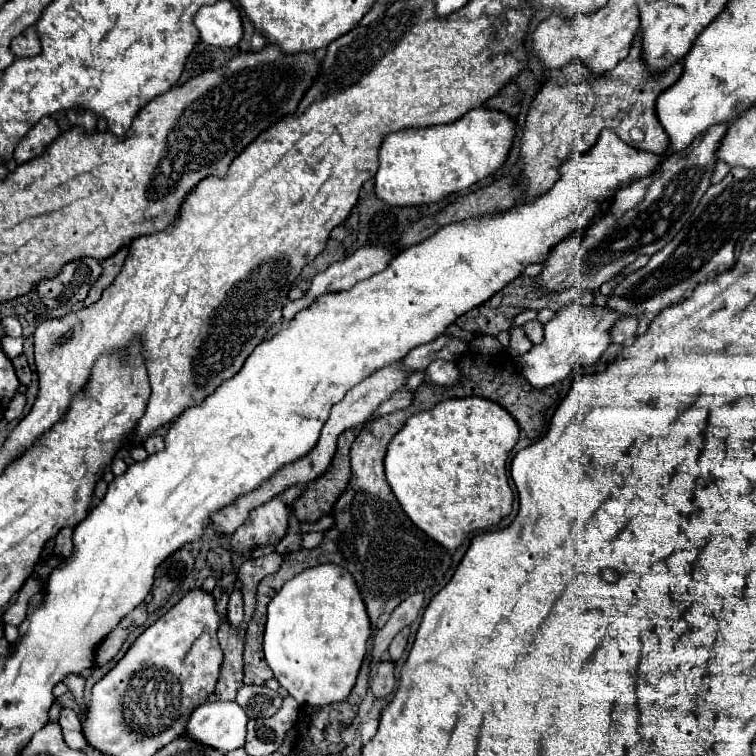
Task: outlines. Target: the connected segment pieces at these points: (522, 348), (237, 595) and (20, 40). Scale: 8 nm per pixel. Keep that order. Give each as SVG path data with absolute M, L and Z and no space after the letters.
M523 327L511 329L511 345L509 345L509 353L513 353L513 355L523 355L523 353L527 353L527 351L531 349L531 345L533 345L533 343L527 339Z
M233 589L227 605L227 621L231 625L241 625L243 623L243 597L239 589Z
M31 25L27 27L19 37L13 39L11 43L11 51L15 53L15 57L35 57L41 53L41 41L37 35L37 27Z

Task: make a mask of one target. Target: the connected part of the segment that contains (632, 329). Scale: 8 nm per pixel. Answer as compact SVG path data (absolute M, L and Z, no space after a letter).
M619 319L615 323L615 327L611 329L611 339L613 343L627 343L627 341L633 341L635 339L635 333L637 333L637 327L639 327L639 321L637 319Z

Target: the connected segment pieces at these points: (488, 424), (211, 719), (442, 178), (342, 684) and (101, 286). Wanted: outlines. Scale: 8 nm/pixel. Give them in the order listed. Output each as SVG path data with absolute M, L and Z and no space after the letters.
M447 399L433 409L415 413L407 419L403 429L391 439L385 455L385 475L395 491L407 517L425 531L431 539L455 551L469 533L497 525L513 509L513 491L509 487L505 463L519 441L519 425L509 411L489 399Z
M215 701L205 703L191 713L183 735L221 753L229 753L243 747L245 725L247 715L235 701Z
M473 109L455 123L389 133L379 149L375 193L389 205L411 207L445 199L495 173L507 159L515 139L515 123L495 109Z
M327 563L295 575L271 599L263 649L281 687L301 705L317 707L347 699L367 653L369 637L371 621L353 575Z
M127 247L119 249L115 255L111 255L111 257L109 257L109 259L105 259L105 261L101 261L103 275L101 275L101 279L91 287L91 291L89 291L87 299L83 301L83 307L93 305L95 301L99 301L101 293L103 293L103 291L113 283L113 279L119 275L119 271L121 271L121 267L123 267L123 263L125 263L125 257L127 257Z

